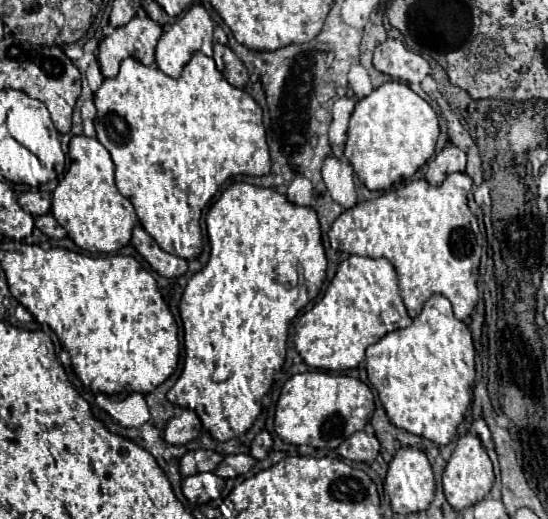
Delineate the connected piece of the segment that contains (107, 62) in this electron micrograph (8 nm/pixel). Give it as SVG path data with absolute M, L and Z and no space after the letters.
M133 17L127 25L117 27L99 43L99 65L105 77L115 77L119 63L135 57L143 65L155 63L155 47L161 37L161 25L149 17Z

